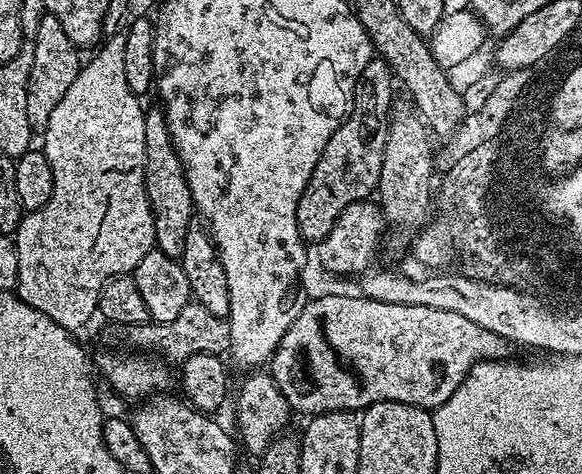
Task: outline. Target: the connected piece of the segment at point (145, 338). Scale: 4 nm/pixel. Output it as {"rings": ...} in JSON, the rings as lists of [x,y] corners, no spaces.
{"rings":[[[190,302],[174,321],[165,323],[146,322],[130,325],[126,329],[129,348],[140,353],[151,353],[156,357],[163,357],[169,364],[179,365],[184,360],[194,357],[198,353],[210,353],[223,356],[230,345],[230,325],[227,318],[222,315],[210,313],[198,302]]]}

